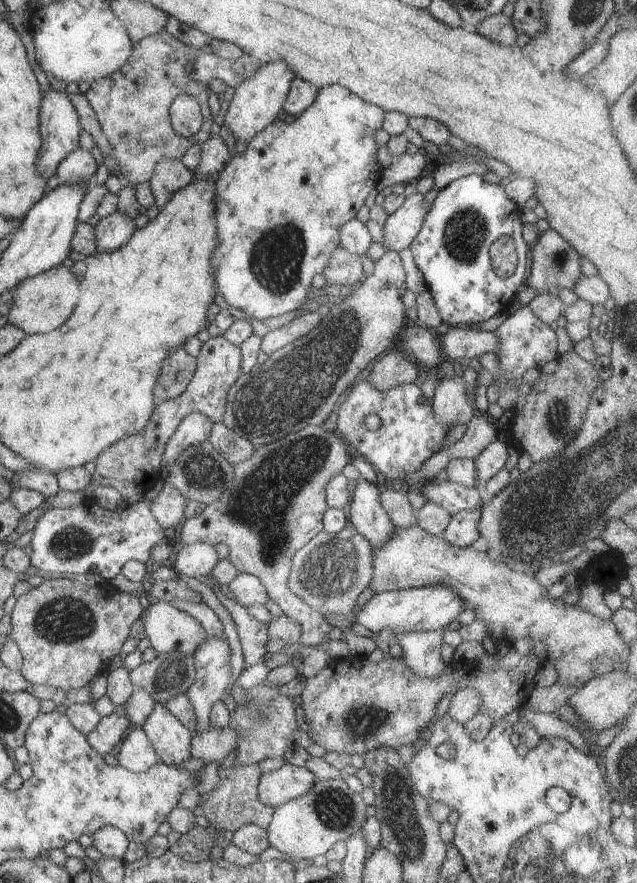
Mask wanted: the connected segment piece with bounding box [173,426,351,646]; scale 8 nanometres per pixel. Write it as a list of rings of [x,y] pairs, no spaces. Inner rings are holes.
[[[305,426],[302,430],[287,434],[273,443],[257,447],[255,453],[245,461],[233,465],[235,477],[222,496],[209,504],[204,511],[192,518],[186,518],[182,524],[180,543],[174,549],[192,543],[225,544],[229,548],[231,565],[239,573],[248,573],[261,580],[269,598],[274,600],[284,615],[300,623],[299,642],[303,645],[323,646],[330,641],[333,628],[312,606],[291,592],[288,586],[292,557],[310,539],[323,530],[323,514],[329,508],[325,497],[325,488],[333,476],[340,474],[351,460],[344,438],[338,433],[331,433],[319,426]]]

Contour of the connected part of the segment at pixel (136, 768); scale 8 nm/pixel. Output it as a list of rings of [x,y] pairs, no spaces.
[[[135,729],[130,732],[128,736],[125,736],[122,746],[120,746],[120,752],[118,752],[118,756],[116,758],[119,764],[126,770],[135,773],[142,773],[145,770],[148,770],[154,763],[161,762],[143,729]]]

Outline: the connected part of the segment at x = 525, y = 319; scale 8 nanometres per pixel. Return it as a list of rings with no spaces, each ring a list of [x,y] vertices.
[[[522,305],[513,314],[507,313],[507,318],[493,331],[497,339],[497,357],[499,374],[504,379],[522,378],[528,368],[541,369],[546,362],[558,358],[558,341],[555,330],[543,323],[529,308]]]

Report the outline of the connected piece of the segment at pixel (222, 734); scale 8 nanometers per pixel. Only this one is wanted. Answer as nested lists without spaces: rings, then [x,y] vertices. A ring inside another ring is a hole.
[[[230,725],[210,728],[195,733],[191,740],[191,753],[206,762],[222,762],[230,752],[237,750],[239,736]]]

